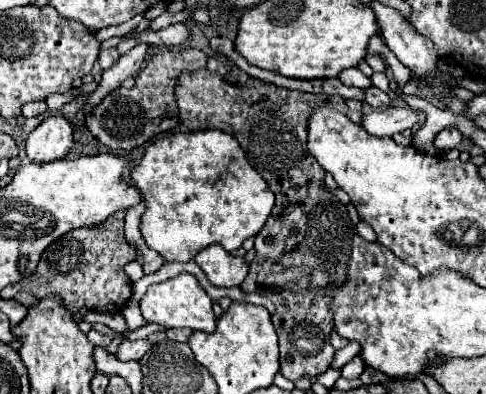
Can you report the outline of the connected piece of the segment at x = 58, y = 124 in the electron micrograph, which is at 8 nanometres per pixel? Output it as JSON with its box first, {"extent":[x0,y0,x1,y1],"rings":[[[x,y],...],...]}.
{"extent":[25,115,73,163],"rings":[[[63,115],[47,117],[29,137],[25,151],[37,163],[57,161],[69,153],[73,143],[73,127],[71,121]]]}

